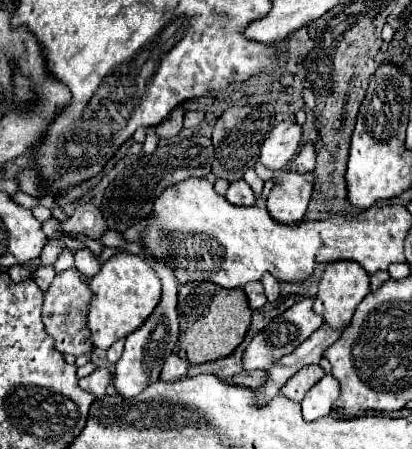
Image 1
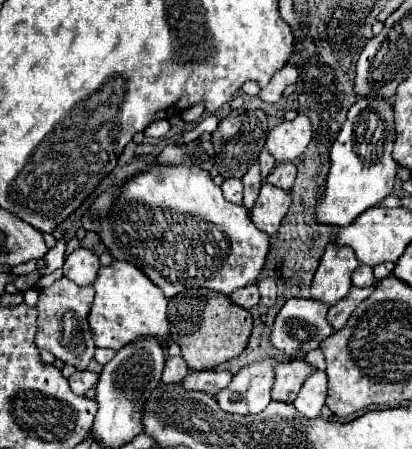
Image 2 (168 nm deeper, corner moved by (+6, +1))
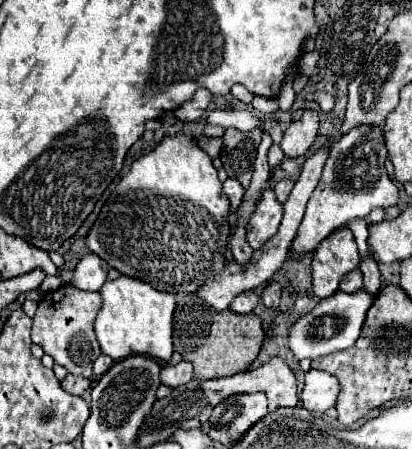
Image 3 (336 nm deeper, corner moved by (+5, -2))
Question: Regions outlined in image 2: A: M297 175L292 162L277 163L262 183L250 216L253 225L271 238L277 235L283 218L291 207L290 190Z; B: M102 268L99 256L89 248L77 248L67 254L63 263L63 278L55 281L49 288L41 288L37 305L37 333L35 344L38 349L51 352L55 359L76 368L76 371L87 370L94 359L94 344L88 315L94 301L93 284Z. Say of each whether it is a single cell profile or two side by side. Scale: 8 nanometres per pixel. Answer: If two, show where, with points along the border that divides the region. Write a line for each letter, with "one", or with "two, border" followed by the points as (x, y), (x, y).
A: two, border (266, 183), (272, 183), (289, 192)
B: two, border (63, 275), (79, 285), (92, 285)

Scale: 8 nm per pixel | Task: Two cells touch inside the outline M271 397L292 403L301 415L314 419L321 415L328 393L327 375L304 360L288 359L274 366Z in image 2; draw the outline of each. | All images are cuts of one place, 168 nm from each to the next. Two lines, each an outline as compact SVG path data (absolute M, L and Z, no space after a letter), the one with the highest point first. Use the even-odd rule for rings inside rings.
M288 359L274 366L275 380L271 389L271 397L280 402L293 403L297 398L303 382L309 374L316 370L304 360Z
M316 369L303 382L292 404L301 415L310 419L318 418L321 415L321 408L326 404L327 393L327 375Z

